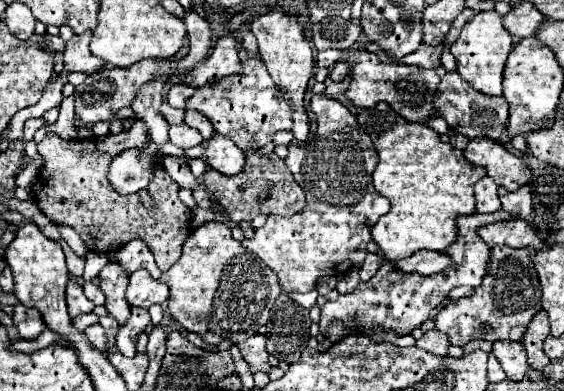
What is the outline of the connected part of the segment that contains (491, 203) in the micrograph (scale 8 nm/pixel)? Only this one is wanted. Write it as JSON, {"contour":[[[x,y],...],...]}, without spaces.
{"contour":[[[483,177],[479,183],[475,183],[475,201],[477,201],[477,213],[493,213],[501,209],[501,201],[497,197],[497,185],[491,177]]]}

